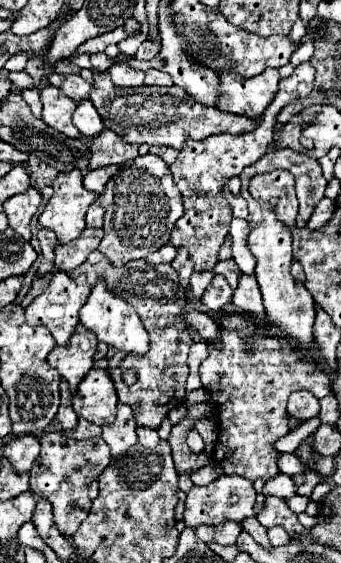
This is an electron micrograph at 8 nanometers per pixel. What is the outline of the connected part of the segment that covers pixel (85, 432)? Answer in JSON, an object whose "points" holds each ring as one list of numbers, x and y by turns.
{"points":[[79,419,77,427,73,431,65,431,63,429,63,433,67,437,73,437,73,439,93,439,93,437,99,437,101,435,101,427,89,423,87,419]]}

